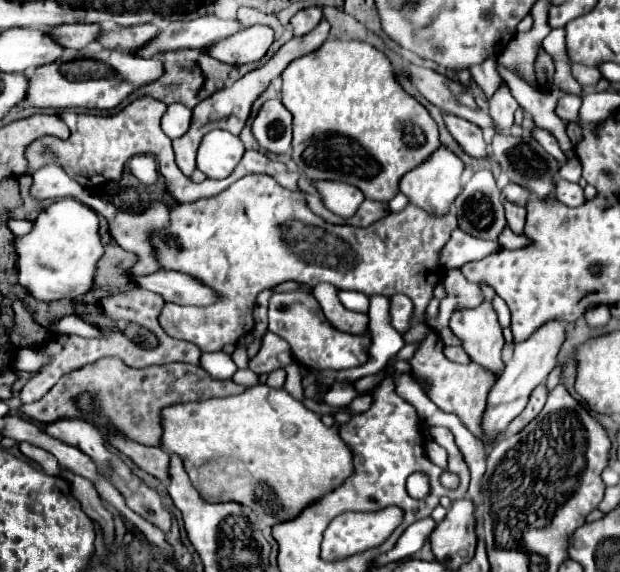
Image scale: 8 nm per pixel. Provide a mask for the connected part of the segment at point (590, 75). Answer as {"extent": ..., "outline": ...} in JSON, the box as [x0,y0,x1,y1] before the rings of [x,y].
{"extent":[573,65,601,85],"outline":[[[573,65],[573,77],[579,81],[579,85],[587,85],[587,83],[597,83],[601,79],[599,71],[595,71],[593,67],[587,67],[587,65]]]}

